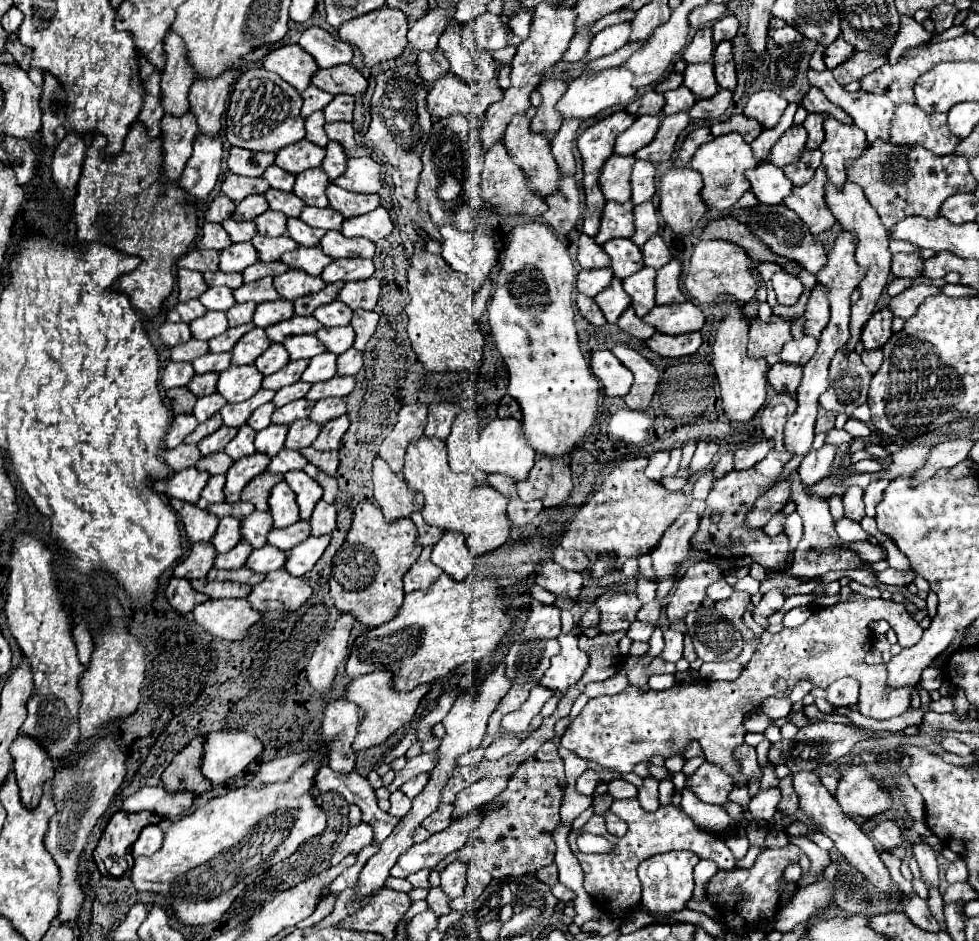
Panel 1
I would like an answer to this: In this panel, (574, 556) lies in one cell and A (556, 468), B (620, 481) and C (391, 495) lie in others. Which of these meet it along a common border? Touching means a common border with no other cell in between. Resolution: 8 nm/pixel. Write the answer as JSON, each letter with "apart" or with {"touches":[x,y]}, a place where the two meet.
{"A":"apart","B":{"touches":[573,549]},"C":"apart"}

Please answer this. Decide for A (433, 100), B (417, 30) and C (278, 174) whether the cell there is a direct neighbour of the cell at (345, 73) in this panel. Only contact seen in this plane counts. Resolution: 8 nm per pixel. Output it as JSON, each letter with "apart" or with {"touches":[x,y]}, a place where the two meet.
{"A":"apart","B":"apart","C":"apart"}

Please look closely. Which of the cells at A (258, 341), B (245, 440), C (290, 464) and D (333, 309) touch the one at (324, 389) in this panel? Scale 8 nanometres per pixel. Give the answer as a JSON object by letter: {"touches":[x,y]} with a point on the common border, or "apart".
{"A":"apart","B":"apart","C":"apart","D":"apart"}

